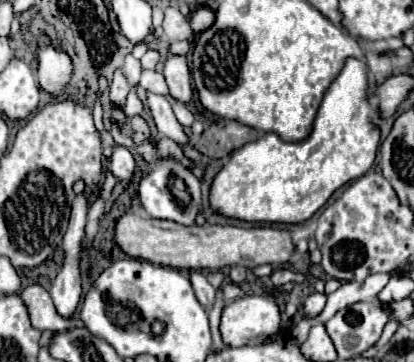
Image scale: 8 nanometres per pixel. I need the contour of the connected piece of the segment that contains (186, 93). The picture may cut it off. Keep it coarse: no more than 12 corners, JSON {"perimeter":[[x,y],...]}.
{"perimeter":[[168,56],[164,78],[170,94],[188,104],[190,70],[184,56]]}

